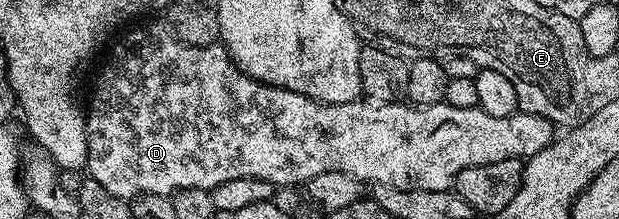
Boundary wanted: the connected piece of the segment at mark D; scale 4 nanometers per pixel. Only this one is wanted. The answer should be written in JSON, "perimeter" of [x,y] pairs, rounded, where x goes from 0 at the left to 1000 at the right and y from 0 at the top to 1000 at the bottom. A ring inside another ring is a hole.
{"perimeter":[[[268,123],[263,128],[225,128],[220,146],[208,151],[200,183],[187,192],[179,260],[168,283],[166,315],[162,320],[160,352],[153,365],[153,425],[147,438],[147,479],[139,479],[137,493],[141,553],[139,799],[145,817],[155,822],[163,849],[170,849],[170,868],[176,868],[176,886],[183,886],[192,913],[212,922],[221,895],[281,900],[283,881],[292,868],[312,868],[313,858],[339,877],[342,858],[357,849],[357,831],[376,831],[376,813],[422,813],[446,849],[456,849],[456,840],[489,849],[496,826],[527,785],[556,785],[599,849],[620,840],[624,858],[646,858],[662,877],[667,868],[719,877],[733,845],[738,795],[745,795],[745,776],[758,776],[758,758],[790,758],[790,740],[816,740],[859,712],[880,685],[900,621],[898,589],[889,548],[842,507],[816,539],[796,539],[796,521],[784,521],[784,502],[777,502],[772,484],[740,493],[721,466],[666,484],[658,466],[616,475],[582,447],[556,475],[519,475],[512,457],[501,457],[498,438],[488,438],[465,402],[423,384],[420,365],[409,361],[373,279],[373,256],[359,196],[349,192],[334,219],[313,219],[297,201],[281,146]]]}

